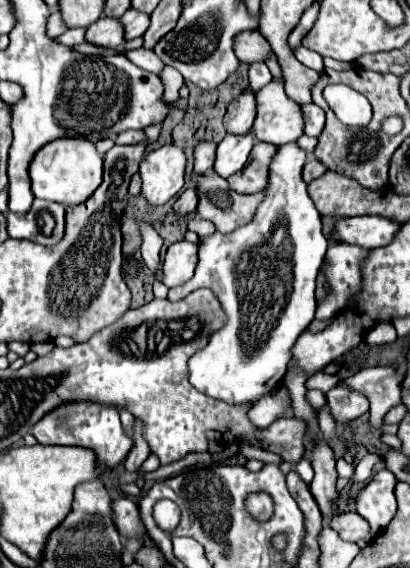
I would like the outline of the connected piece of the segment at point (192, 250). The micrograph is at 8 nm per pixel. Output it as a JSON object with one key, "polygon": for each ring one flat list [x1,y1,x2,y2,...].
{"polygon":[[188,240,174,242,164,258,162,282,168,288,184,284,188,278,192,278,196,262,198,262,198,244]]}

